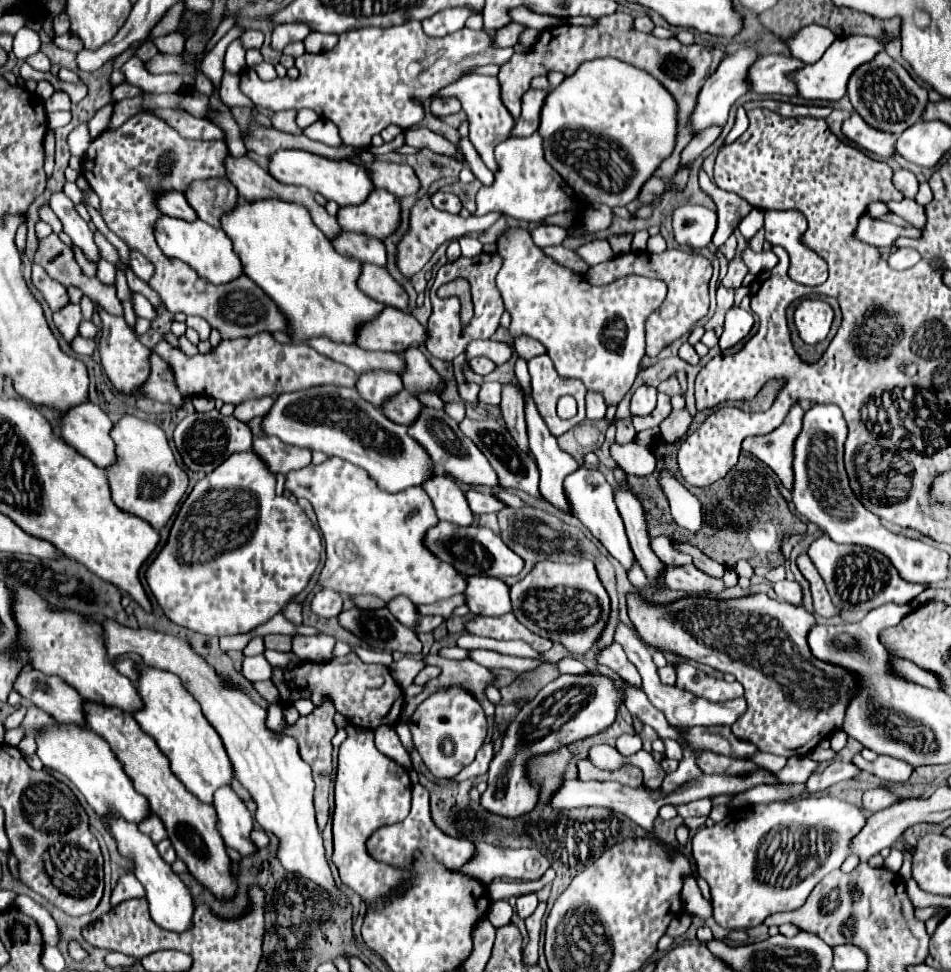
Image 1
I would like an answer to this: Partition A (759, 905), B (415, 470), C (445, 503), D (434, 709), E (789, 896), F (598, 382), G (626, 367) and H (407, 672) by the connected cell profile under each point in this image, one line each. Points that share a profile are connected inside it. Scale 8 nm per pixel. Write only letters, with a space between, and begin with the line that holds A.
A E
B
C
D
F G
H

